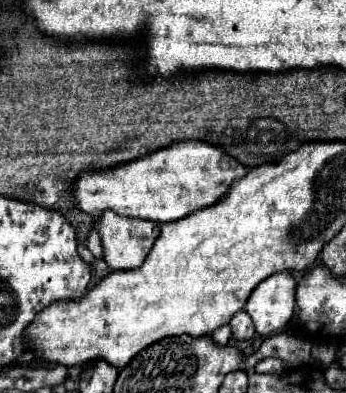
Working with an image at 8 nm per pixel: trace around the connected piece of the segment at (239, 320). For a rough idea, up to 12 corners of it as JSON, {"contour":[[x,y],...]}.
{"contour":[[243,310],[231,318],[231,334],[237,342],[255,336],[251,318]]}

